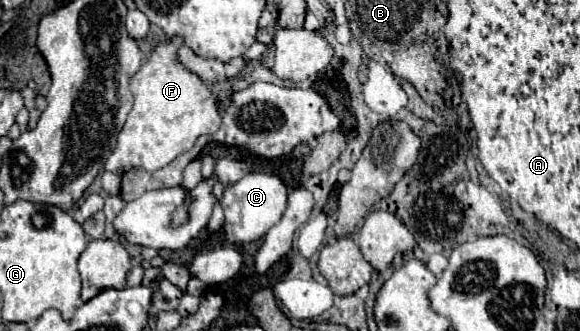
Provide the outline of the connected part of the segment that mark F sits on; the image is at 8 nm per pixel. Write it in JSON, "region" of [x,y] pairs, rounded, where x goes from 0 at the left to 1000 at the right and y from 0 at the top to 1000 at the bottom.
{"region":[[[310,109],[266,133],[262,169],[224,236],[231,326],[203,405],[200,453],[183,483],[179,508],[186,520],[214,526],[224,508],[248,508],[255,520],[276,514],[303,471],[324,459],[348,399],[369,405],[379,387],[379,302],[341,224],[328,218],[307,181],[310,139]]]}

